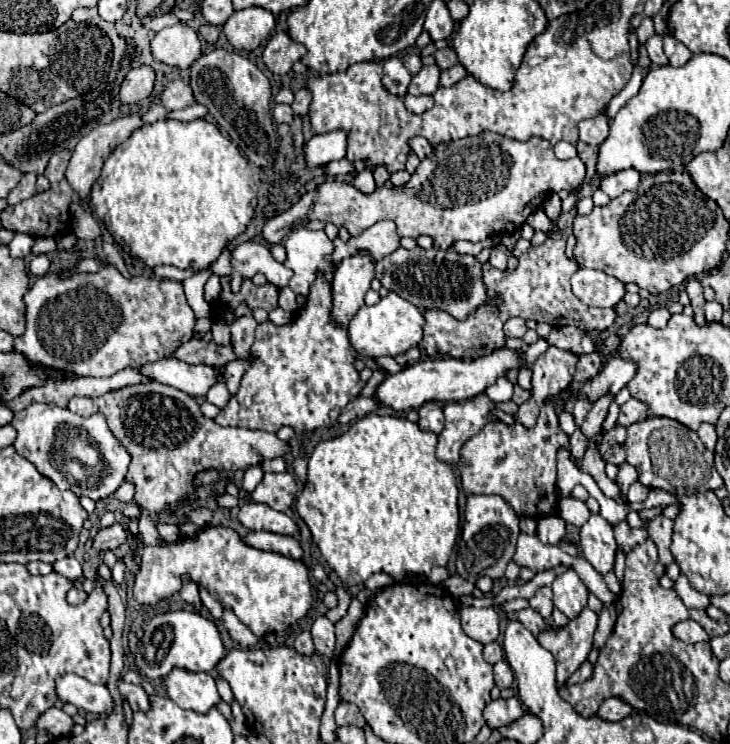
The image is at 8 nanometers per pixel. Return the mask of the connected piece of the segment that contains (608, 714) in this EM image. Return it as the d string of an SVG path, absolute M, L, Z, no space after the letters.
M609 698L609 700L605 700L605 702L601 704L597 716L603 718L603 720L607 720L607 722L619 722L619 720L623 720L625 716L629 716L631 710L633 710L633 708L631 708L629 704L625 704L623 700L619 700L619 698Z

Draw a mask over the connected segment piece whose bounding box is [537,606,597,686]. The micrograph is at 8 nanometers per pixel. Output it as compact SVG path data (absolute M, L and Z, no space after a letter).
M585 606L583 612L565 628L555 628L553 632L541 632L541 636L537 636L539 644L555 656L559 686L563 686L565 680L587 660L593 648L595 628L597 612Z

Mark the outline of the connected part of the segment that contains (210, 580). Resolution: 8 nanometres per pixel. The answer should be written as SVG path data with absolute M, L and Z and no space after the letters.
M209 526L195 540L183 538L179 544L145 546L133 594L139 604L157 604L179 592L187 580L201 582L257 636L269 630L285 630L289 624L303 618L313 602L309 570L301 560L249 548L241 544L235 530L223 526Z

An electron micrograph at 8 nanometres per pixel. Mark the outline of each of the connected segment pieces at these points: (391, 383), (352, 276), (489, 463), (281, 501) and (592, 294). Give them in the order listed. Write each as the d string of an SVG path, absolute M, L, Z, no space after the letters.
M499 348L497 352L483 356L481 360L457 360L457 358L437 358L437 360L419 360L413 366L403 368L397 374L389 374L375 390L373 398L381 404L387 406L395 412L407 412L407 410L417 410L425 402L457 402L457 400L467 400L473 398L481 392L485 392L487 386L491 386L499 376L503 376L509 368L519 366L519 356L521 352L509 350L509 348Z
M359 252L339 264L333 276L333 308L331 322L339 328L347 328L349 320L365 306L363 298L373 280L373 262L367 252Z
M568 389L549 398L539 412L537 424L525 428L515 422L511 426L493 420L487 422L479 434L469 438L461 448L461 460L458 470L461 472L461 484L465 496L473 494L499 494L517 516L541 518L555 516L559 504L557 492L557 452L561 448L569 450L569 436L561 434L561 428L555 420L557 400L570 394Z
M269 472L251 492L251 500L259 504L267 504L273 510L287 512L295 500L297 484L291 472Z
M579 268L571 278L572 292L588 306L615 306L625 296L625 284L599 270Z

